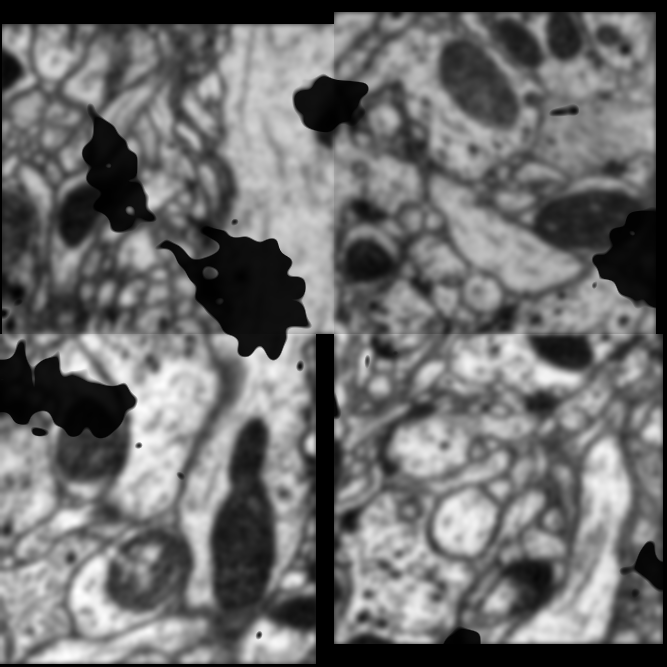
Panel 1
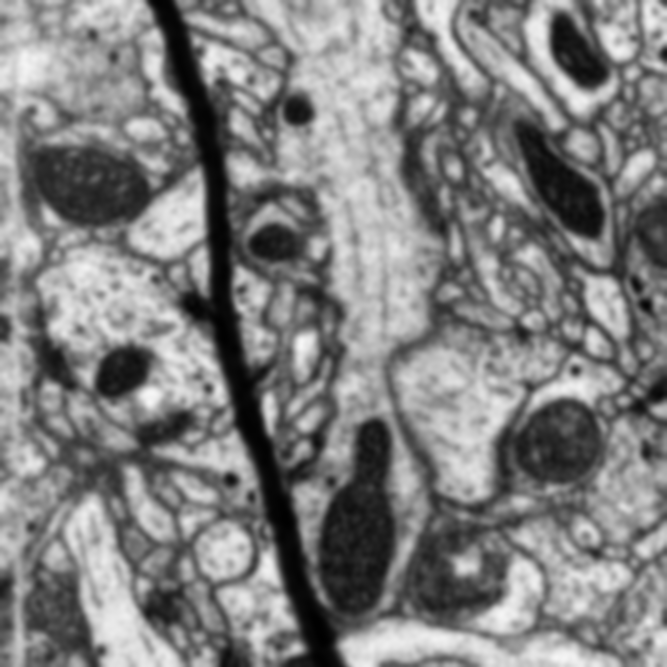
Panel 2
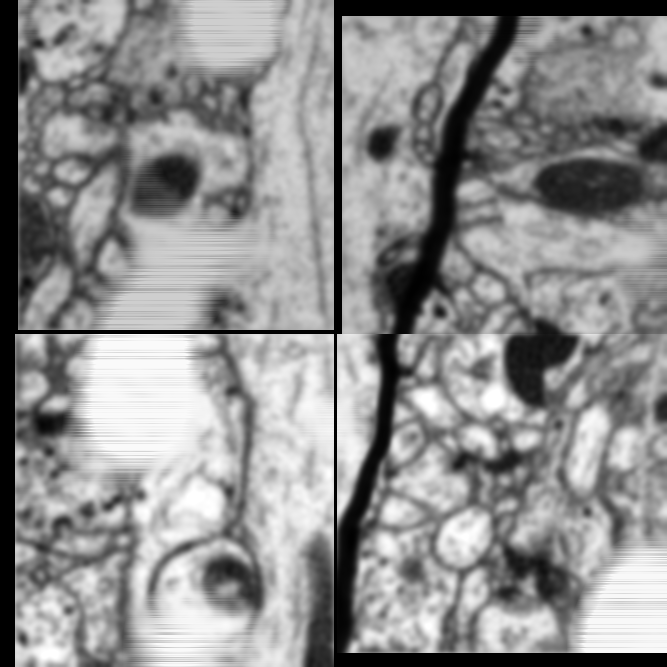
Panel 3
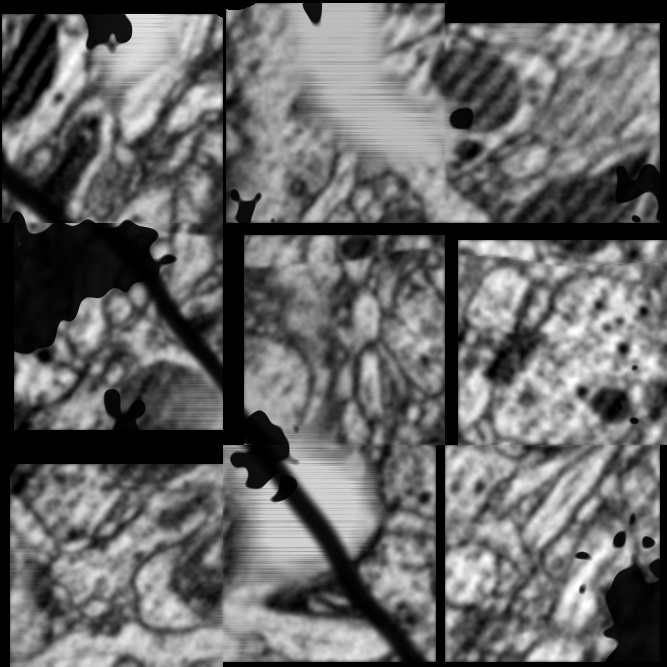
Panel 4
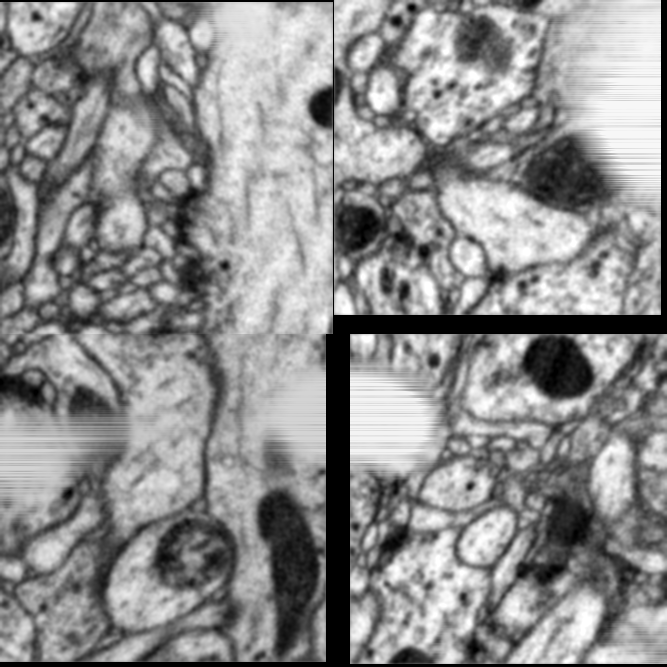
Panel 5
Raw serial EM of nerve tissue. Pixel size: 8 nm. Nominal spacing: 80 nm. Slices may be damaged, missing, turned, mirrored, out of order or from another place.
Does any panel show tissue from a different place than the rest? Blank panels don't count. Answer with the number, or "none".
none

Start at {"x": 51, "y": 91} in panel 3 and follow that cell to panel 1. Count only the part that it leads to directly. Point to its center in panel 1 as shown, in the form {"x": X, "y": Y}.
{"x": 25, "y": 110}

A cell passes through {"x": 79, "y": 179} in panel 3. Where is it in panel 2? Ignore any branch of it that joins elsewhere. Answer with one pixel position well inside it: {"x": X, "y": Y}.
{"x": 582, "y": 144}

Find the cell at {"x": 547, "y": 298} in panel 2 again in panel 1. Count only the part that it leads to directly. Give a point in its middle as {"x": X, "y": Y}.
{"x": 136, "y": 253}

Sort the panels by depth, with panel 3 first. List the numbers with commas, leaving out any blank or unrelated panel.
3, 5, 1, 2, 4

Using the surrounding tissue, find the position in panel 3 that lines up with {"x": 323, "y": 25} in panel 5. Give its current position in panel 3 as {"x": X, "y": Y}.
{"x": 380, "y": 53}

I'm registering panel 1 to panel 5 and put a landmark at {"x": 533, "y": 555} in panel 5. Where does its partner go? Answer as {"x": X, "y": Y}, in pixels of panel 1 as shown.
{"x": 522, "y": 546}

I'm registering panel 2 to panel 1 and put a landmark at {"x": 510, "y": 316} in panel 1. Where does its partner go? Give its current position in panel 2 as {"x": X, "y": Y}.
{"x": 180, "y": 295}

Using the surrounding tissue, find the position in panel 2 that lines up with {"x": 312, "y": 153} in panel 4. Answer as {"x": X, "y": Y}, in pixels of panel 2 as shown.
{"x": 305, "y": 143}

